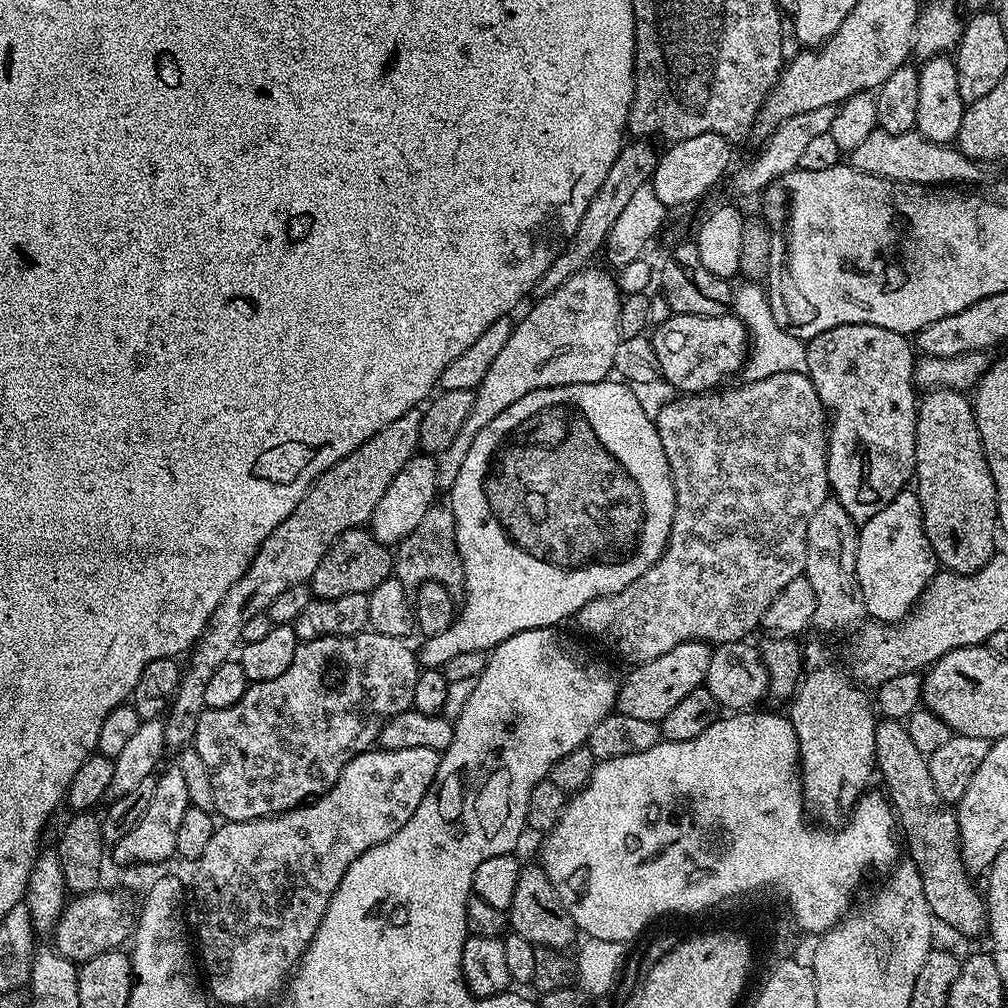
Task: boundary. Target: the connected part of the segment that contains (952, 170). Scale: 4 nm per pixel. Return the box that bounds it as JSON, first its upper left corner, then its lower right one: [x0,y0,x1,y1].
[850,130,981,186]

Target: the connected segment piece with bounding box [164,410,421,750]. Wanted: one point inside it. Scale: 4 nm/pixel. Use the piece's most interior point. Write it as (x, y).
(344, 497)

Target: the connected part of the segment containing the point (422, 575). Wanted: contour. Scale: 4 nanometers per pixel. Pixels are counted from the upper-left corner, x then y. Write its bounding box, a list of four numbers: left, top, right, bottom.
[394,502,464,598]

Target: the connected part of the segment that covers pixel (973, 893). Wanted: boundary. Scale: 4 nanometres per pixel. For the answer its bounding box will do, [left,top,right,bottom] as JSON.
[874,719,988,936]

